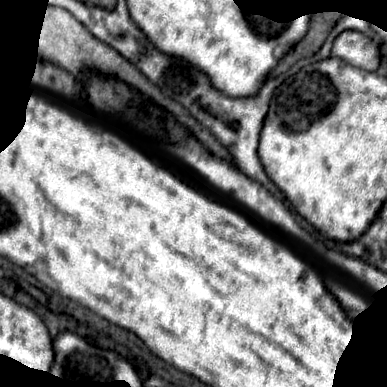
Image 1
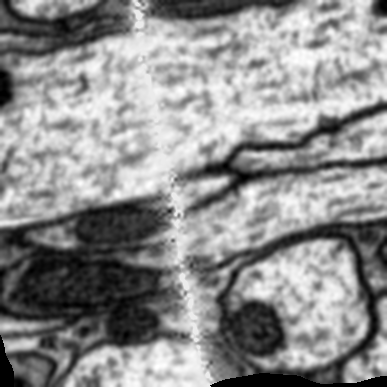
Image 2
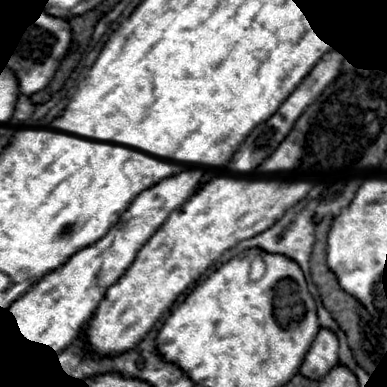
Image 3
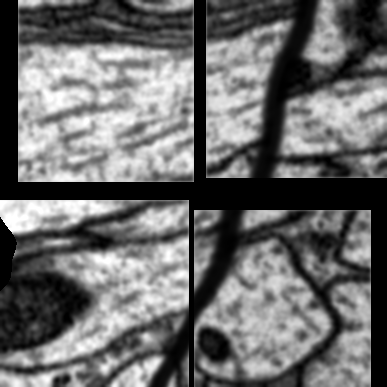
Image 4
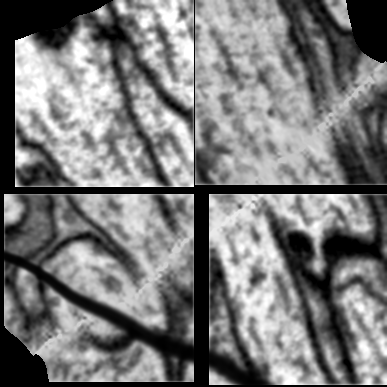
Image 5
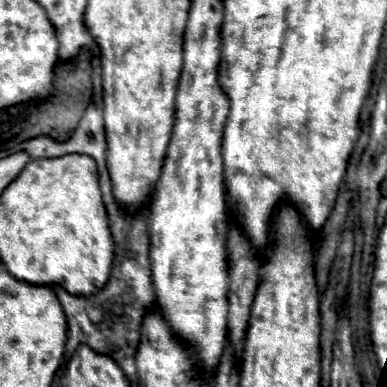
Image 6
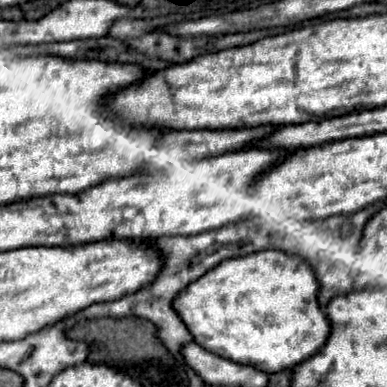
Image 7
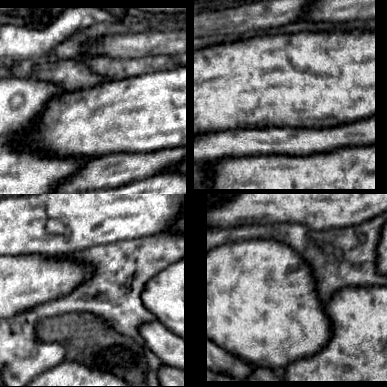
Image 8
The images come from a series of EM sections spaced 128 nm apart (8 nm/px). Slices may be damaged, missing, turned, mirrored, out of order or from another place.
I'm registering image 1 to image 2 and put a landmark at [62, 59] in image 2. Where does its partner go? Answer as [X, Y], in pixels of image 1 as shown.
[18, 255]

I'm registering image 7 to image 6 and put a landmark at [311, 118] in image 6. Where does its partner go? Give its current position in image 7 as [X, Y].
[90, 92]

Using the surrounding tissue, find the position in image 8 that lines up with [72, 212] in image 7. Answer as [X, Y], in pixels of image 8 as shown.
[55, 212]

